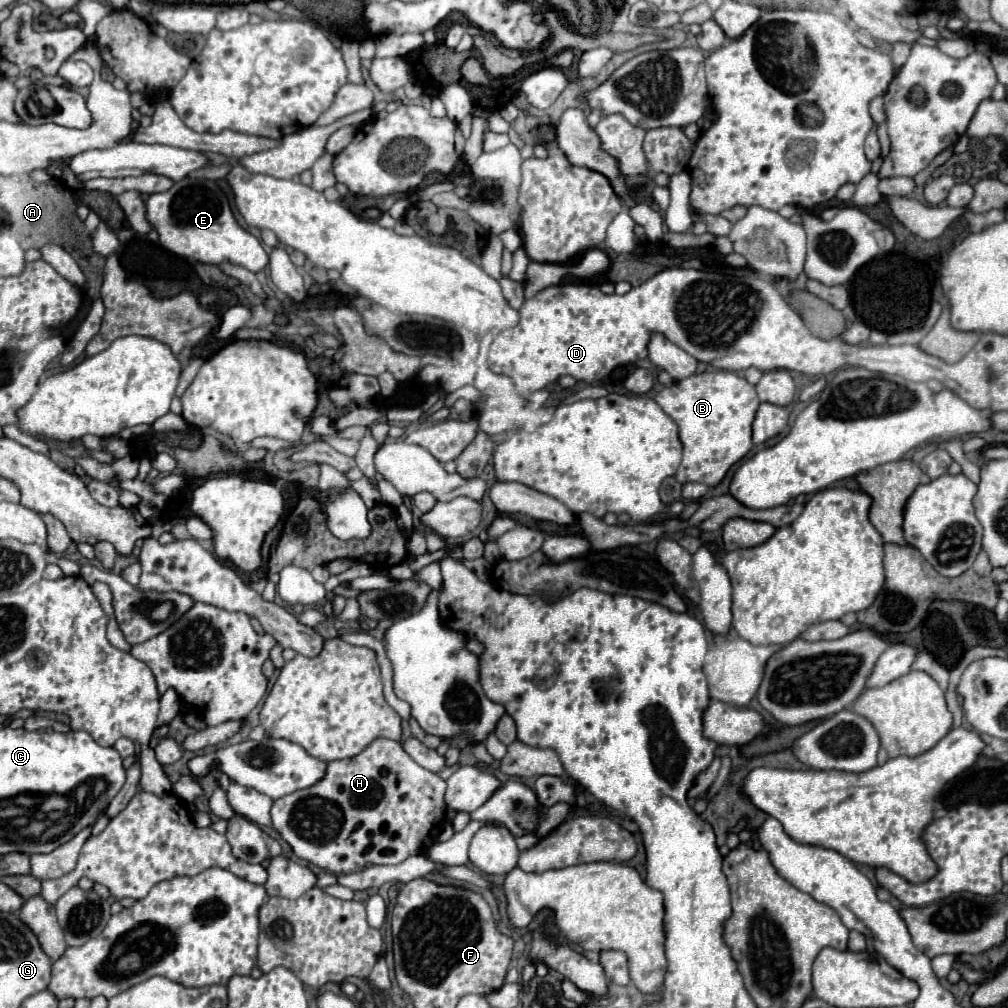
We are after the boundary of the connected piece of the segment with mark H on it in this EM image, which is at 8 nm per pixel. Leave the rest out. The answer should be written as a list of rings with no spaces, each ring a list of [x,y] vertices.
[[[378,738],[358,756],[330,762],[328,774],[316,782],[316,786],[276,800],[272,806],[272,822],[274,830],[280,832],[298,858],[304,858],[332,874],[350,874],[368,864],[400,864],[408,856],[424,854],[438,840],[444,826],[444,792],[446,782],[438,774],[416,764],[404,752],[400,742]]]

